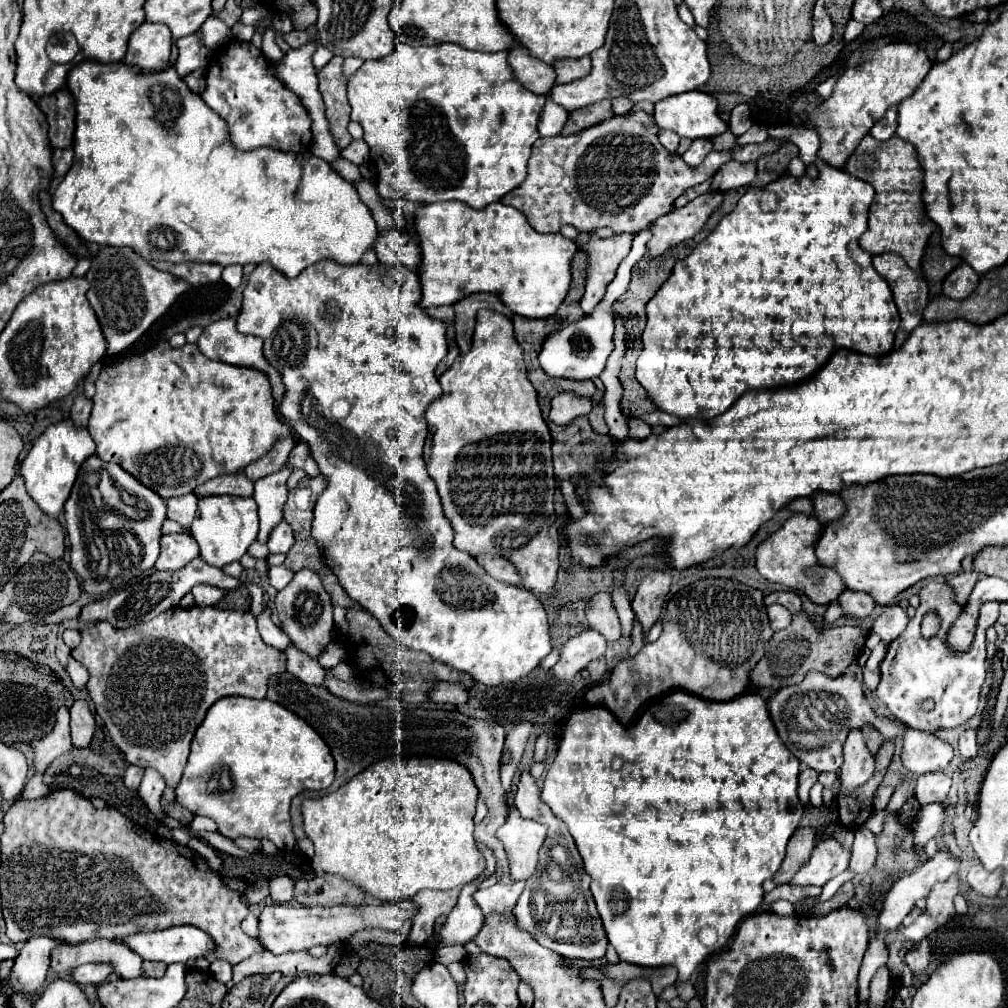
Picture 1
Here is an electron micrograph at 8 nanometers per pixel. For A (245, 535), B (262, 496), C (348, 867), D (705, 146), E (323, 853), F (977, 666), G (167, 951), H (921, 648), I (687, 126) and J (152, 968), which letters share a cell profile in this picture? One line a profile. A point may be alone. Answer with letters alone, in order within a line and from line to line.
A
B
C E
D
F H
G
I
J

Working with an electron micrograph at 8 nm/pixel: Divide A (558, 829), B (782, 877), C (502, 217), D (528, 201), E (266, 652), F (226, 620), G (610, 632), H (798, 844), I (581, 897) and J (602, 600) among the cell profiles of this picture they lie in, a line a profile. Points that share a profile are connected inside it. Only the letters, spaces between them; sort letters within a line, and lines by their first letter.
A I
B H
C
D
E F
G J

